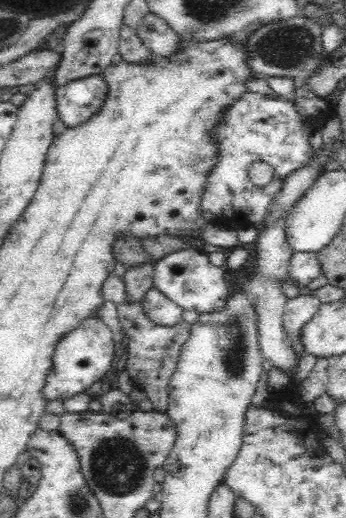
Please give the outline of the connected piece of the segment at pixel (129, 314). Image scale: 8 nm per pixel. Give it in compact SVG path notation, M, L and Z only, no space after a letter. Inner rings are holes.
M114 271L107 274L99 291L103 300L114 302L117 309L118 324L126 331L125 344L129 350L126 368L129 370L129 376L134 386L147 392L147 398L152 401L154 410L166 412L170 397L168 382L178 368L180 352L182 352L182 346L190 336L192 324L182 320L174 326L164 326L152 321L144 309L142 299L135 301L128 299L126 281L124 281L124 277L116 275Z

